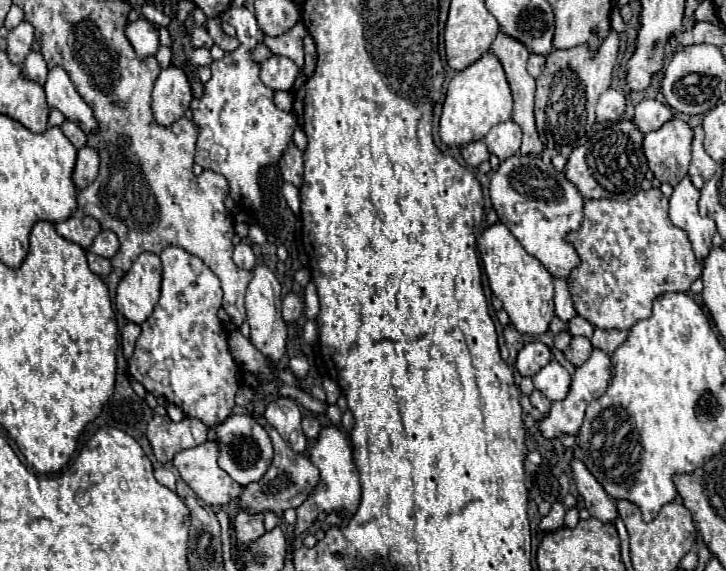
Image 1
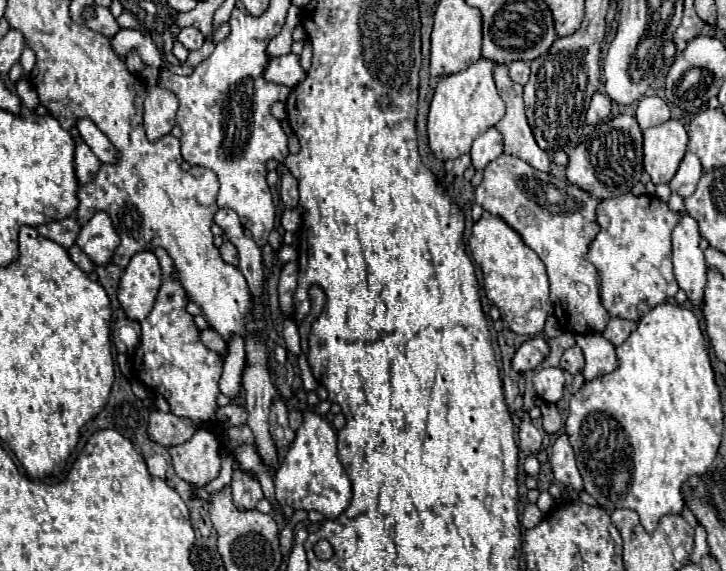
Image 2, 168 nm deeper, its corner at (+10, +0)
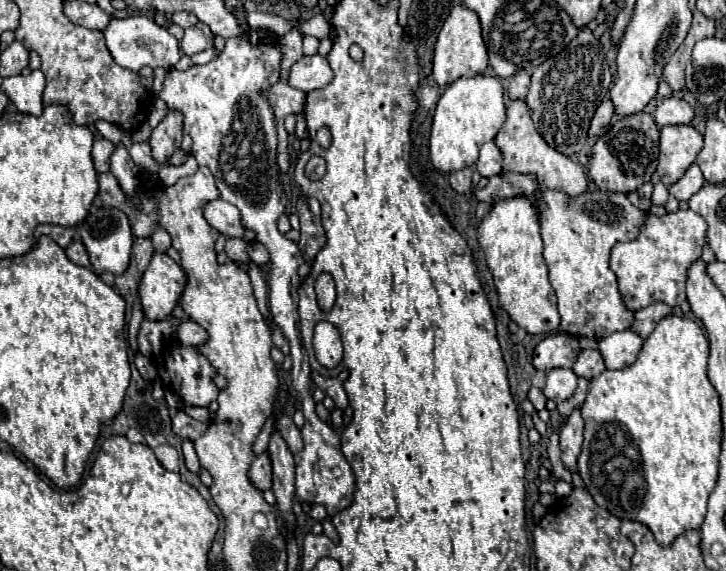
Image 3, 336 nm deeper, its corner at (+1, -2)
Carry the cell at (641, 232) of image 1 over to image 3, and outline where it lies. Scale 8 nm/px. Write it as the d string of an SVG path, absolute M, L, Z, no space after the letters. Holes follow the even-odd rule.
M677 210L673 214L665 216L649 216L645 226L641 228L641 234L633 242L619 242L611 252L611 270L617 274L619 280L619 292L623 296L623 302L629 310L641 310L645 306L651 306L653 302L665 302L669 306L679 306L685 300L685 280L687 270L693 260L701 258L703 244L707 242L707 224L705 220L693 212L693 210Z

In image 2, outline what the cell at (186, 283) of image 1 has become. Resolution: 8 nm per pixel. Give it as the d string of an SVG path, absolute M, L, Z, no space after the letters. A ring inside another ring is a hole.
M156 248L154 254L162 268L162 286L152 312L140 322L140 346L134 352L132 366L148 388L166 398L172 414L192 418L198 428L212 428L212 424L216 424L222 358L200 342L200 330L194 322L194 316L186 312L190 298L178 278L172 258L164 248Z

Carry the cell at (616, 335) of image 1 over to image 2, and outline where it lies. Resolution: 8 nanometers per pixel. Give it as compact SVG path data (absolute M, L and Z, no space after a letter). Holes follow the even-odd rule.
M610 318L610 322L602 330L602 336L608 338L608 342L612 342L614 346L620 346L634 328L636 328L636 322L630 322L624 318Z

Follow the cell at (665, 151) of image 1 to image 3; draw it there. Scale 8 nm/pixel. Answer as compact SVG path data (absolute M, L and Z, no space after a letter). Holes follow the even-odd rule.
M693 126L661 128L657 174L665 186L675 184L695 162L703 148L703 136Z

